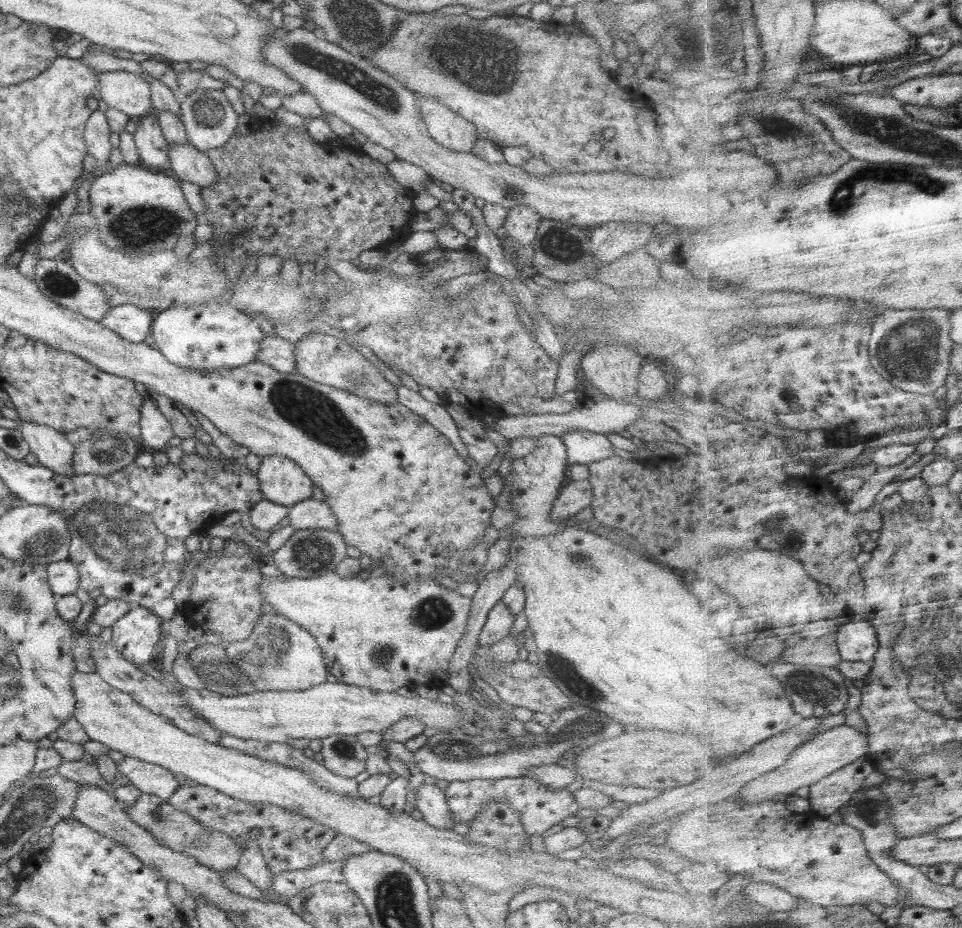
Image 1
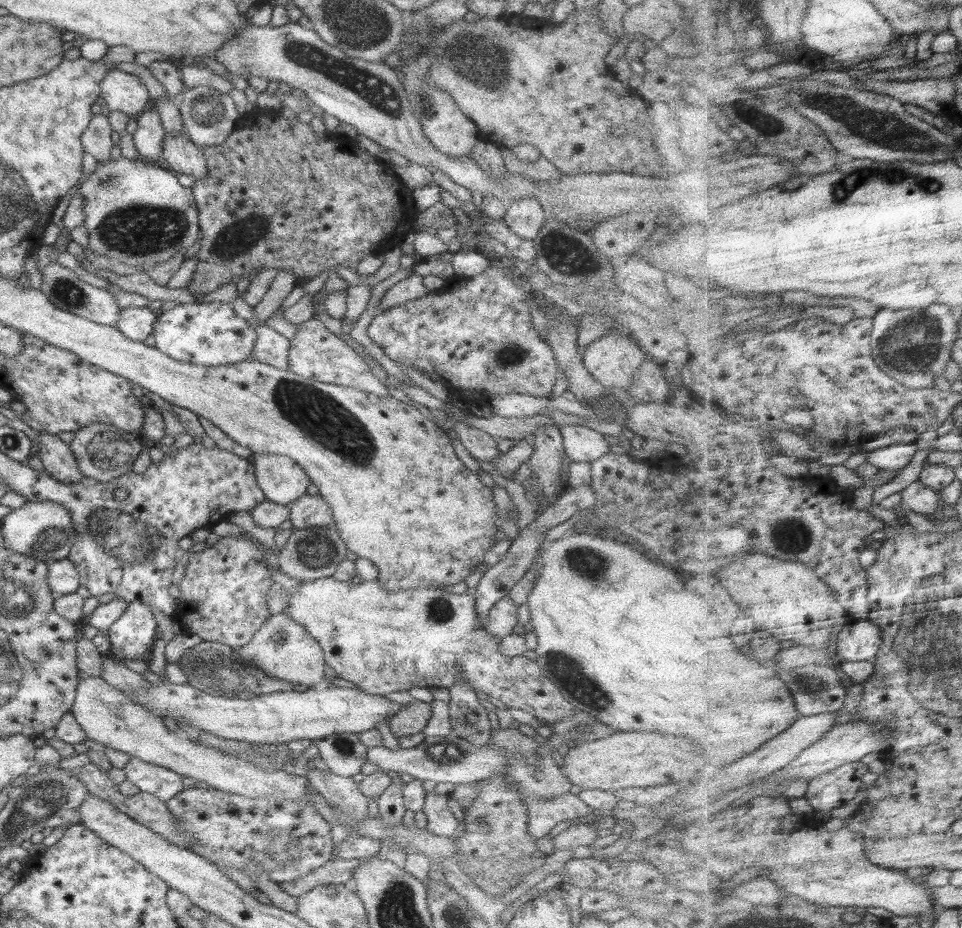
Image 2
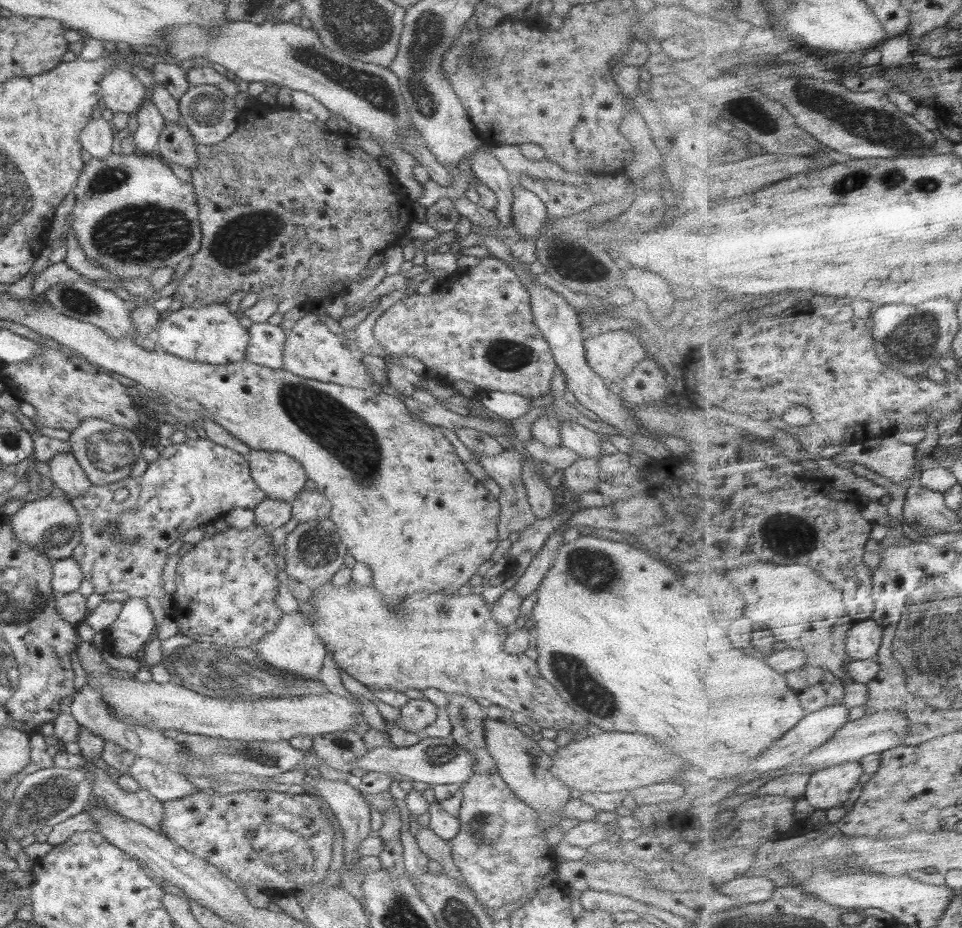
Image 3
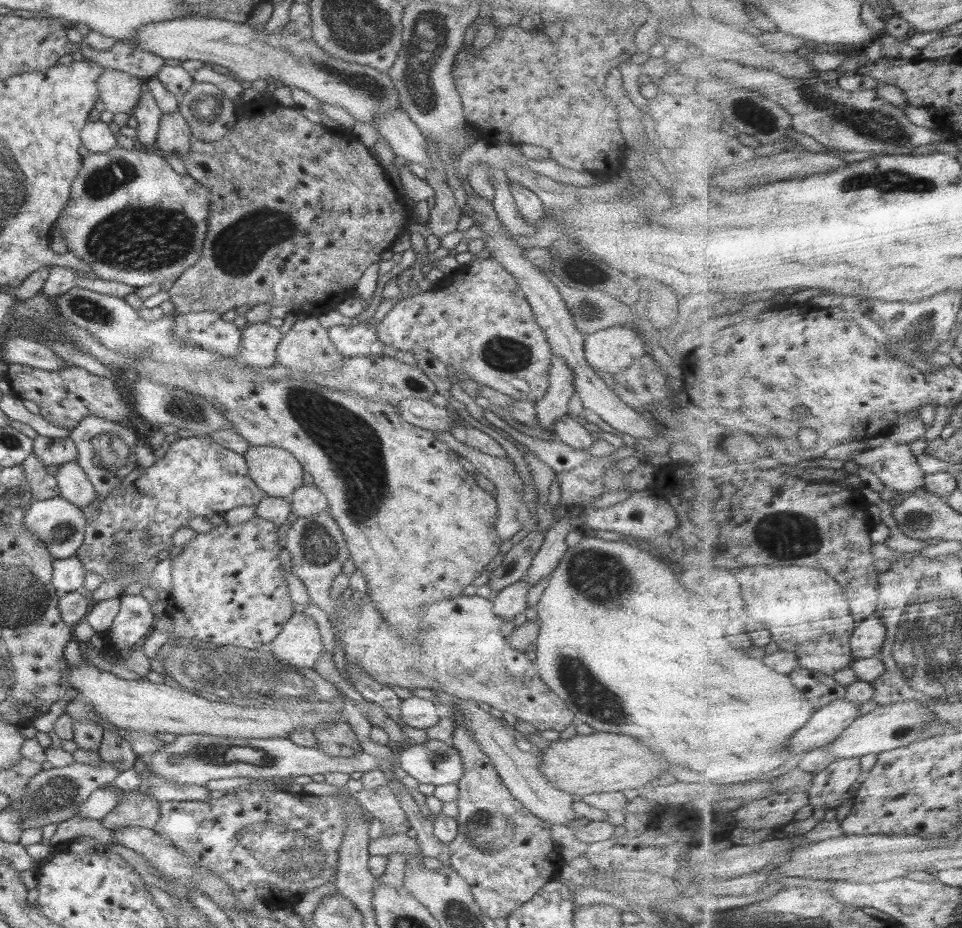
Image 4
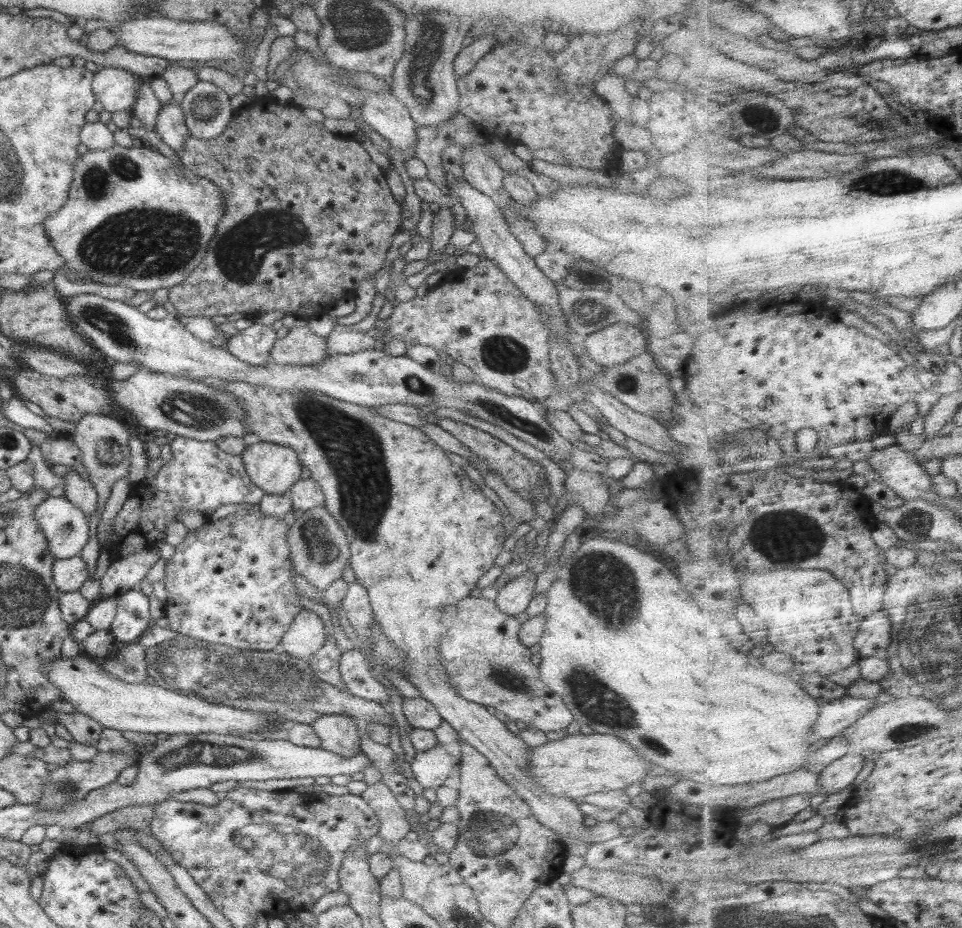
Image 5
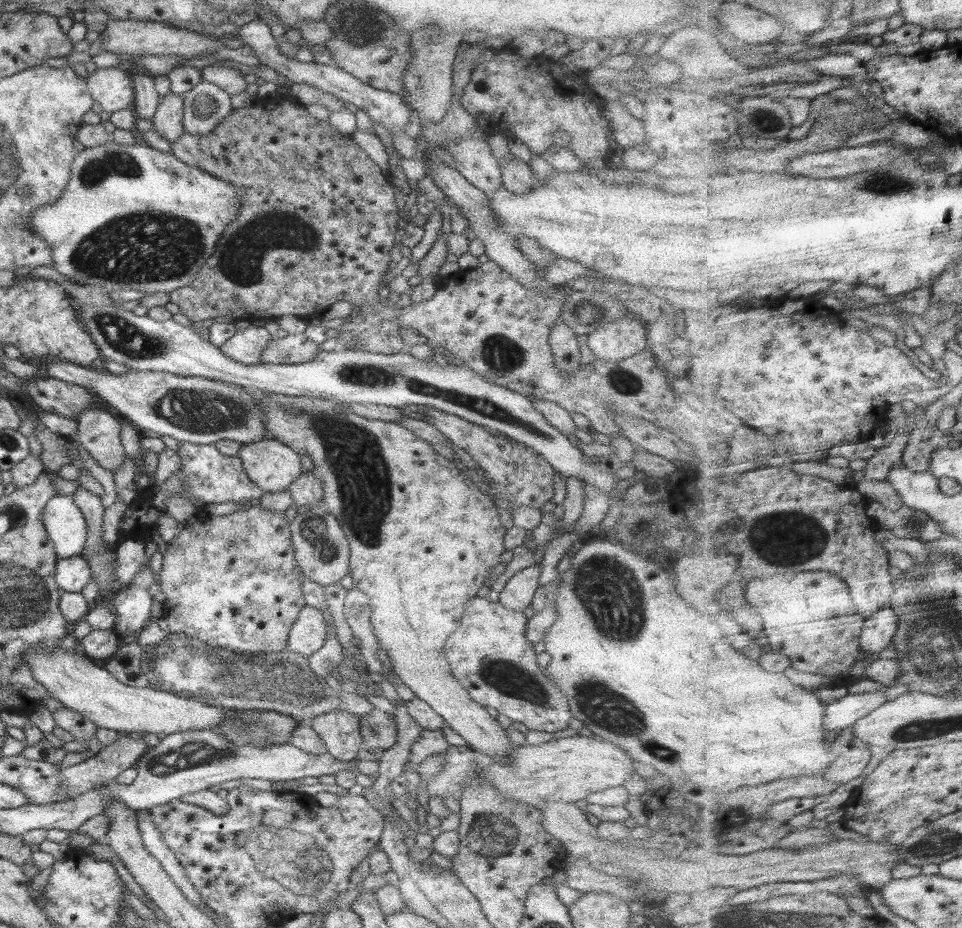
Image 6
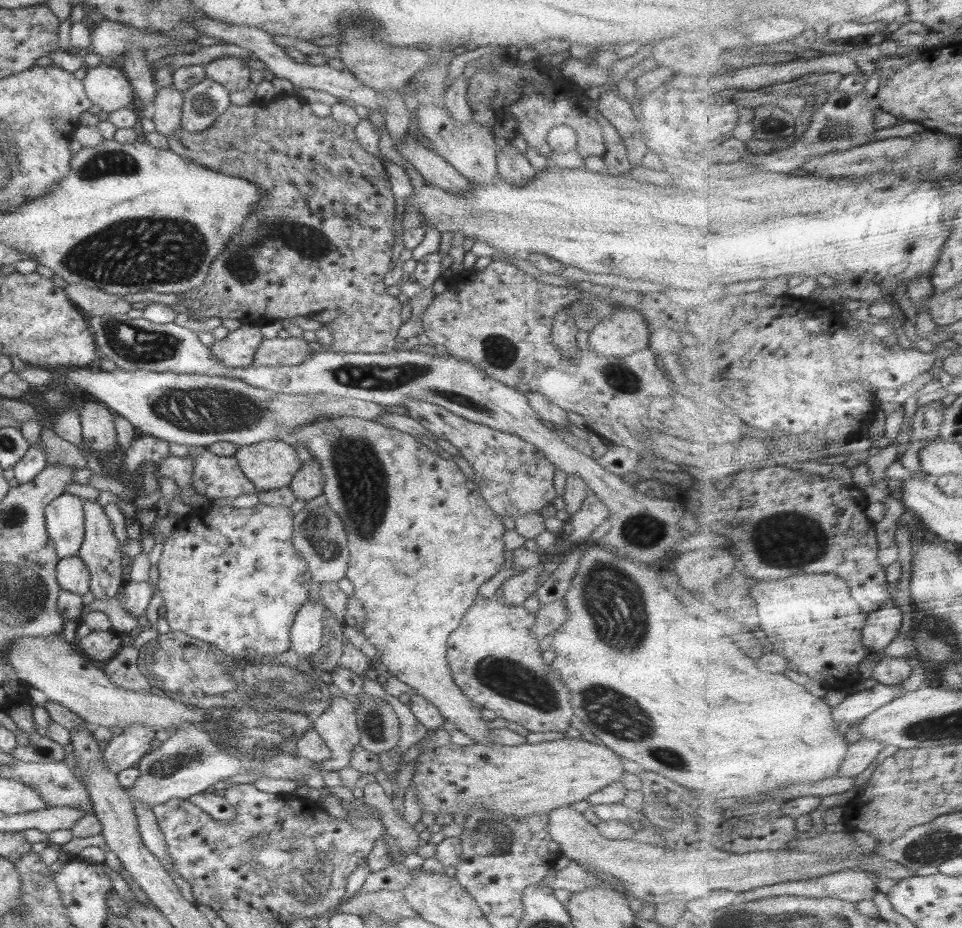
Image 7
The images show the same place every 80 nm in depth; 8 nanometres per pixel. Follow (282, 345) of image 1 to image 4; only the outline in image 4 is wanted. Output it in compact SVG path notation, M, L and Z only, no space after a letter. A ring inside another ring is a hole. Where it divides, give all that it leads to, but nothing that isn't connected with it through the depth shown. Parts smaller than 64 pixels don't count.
M256 322L242 331L239 359L250 367L271 367L276 364L276 347L282 338L279 328L268 322Z

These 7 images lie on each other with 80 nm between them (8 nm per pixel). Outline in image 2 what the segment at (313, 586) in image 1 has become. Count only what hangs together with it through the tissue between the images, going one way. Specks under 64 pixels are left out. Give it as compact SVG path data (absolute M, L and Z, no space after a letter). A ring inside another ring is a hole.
M331 576L301 582L300 587L292 591L287 592L290 603L284 613L288 613L298 624L303 624L319 642L325 664L333 676L356 685L366 693L385 696L390 692L408 691L412 687L450 689L458 678L462 678L462 681L472 685L474 692L498 699L507 709L529 712L542 725L554 725L574 713L568 700L562 697L534 660L522 655L506 657L498 652L501 638L489 635L488 620L479 619L475 613L475 598L466 592L454 594L446 588L429 586L390 592L377 579L340 582Z

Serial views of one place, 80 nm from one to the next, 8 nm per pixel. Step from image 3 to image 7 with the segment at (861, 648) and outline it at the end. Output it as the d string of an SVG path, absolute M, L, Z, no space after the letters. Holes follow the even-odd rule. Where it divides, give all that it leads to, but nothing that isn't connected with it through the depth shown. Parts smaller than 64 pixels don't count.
M885 606L880 612L869 613L864 640L870 651L881 652L896 640L907 626L907 619L900 612L901 606Z

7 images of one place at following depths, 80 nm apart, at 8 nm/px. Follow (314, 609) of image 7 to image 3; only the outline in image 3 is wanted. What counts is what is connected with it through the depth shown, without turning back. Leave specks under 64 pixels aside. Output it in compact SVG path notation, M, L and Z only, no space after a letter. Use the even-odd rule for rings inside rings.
M300 612L283 613L276 628L265 634L253 649L266 666L276 668L281 673L296 675L304 680L318 680L321 676L324 657L326 656L325 644L317 637L313 624L307 616Z

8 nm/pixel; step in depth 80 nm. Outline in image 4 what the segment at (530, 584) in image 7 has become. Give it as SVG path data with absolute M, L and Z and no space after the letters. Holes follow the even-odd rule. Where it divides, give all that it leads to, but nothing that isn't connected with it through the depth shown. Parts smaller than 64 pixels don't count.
M520 580L503 588L492 598L494 612L504 620L514 621L514 617L522 614L526 609L526 596L529 586Z

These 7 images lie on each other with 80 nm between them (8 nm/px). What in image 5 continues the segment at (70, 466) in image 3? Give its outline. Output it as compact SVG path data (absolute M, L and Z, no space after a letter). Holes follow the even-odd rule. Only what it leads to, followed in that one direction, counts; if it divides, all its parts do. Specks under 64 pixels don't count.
M69 467L69 473L64 476L66 497L73 505L76 505L84 514L95 514L99 501L96 489L92 483L79 475Z

